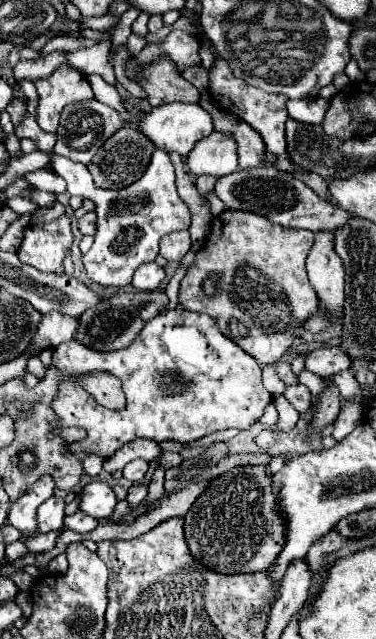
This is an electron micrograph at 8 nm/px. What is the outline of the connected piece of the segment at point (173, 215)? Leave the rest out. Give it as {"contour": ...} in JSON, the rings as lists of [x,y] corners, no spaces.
{"contour":[[[155,150],[145,174],[127,188],[97,188],[85,164],[67,160],[63,156],[51,156],[51,166],[57,176],[67,182],[67,192],[95,202],[97,232],[95,242],[87,254],[83,254],[83,266],[89,278],[101,286],[127,288],[133,272],[143,262],[153,262],[159,254],[159,240],[165,234],[187,230],[191,224],[191,212],[179,198],[175,188],[175,170],[165,150]]]}

